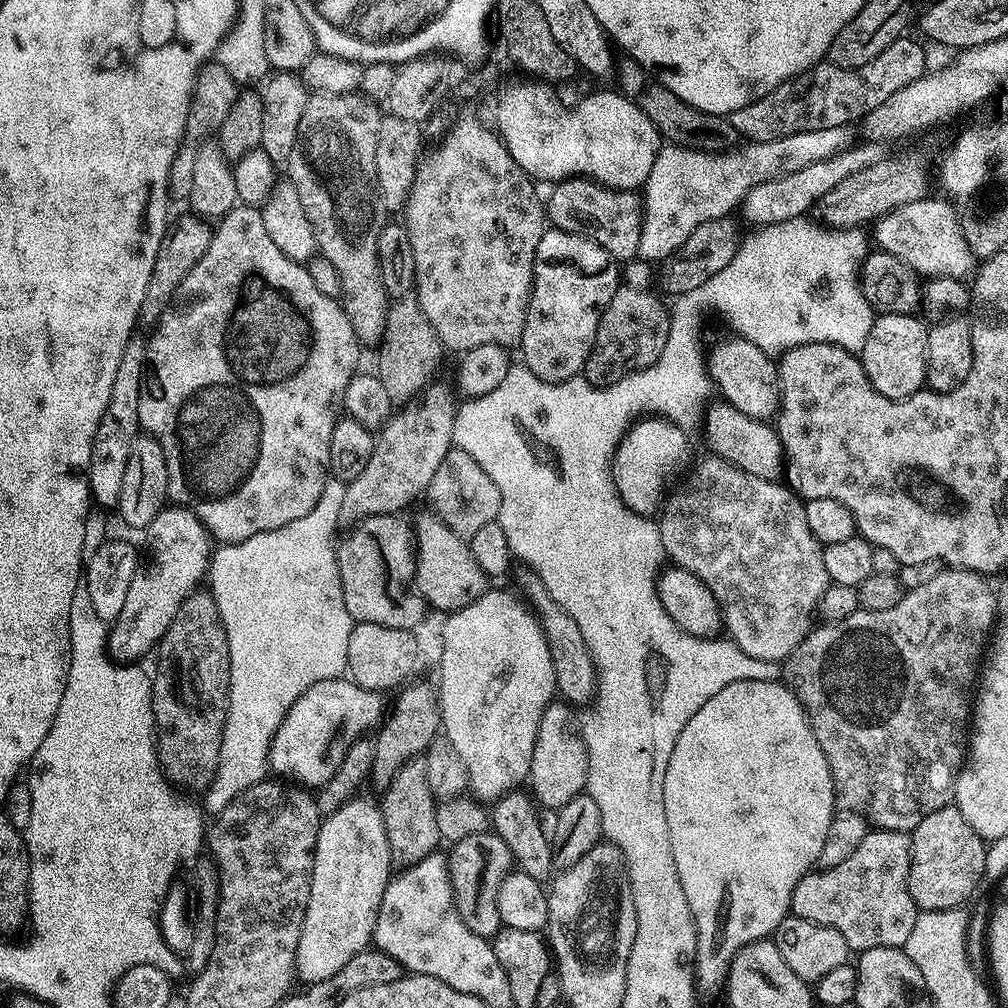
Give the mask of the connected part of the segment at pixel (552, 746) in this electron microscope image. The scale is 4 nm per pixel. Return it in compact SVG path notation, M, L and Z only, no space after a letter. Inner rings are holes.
M553 702L542 714L542 722L538 726L527 783L532 784L530 792L537 805L546 808L560 809L588 787L588 748L584 745L578 724L576 728L571 711L573 709L567 703Z

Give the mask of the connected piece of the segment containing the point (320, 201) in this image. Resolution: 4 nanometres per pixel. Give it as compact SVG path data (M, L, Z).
M363 91L343 92L342 94L332 94L330 92L312 92L306 102L306 114L302 114L302 126L298 126L298 138L294 142L294 150L290 154L286 165L288 171L287 179L298 190L298 198L302 202L302 210L306 210L306 218L310 218L310 226L316 235L316 247L319 255L328 259L334 269L337 270L341 279L342 303L344 313L350 318L350 326L354 326L354 334L361 345L372 346L379 345L380 339L384 337L386 330L386 318L388 317L388 306L390 297L387 290L384 289L382 274L378 266L378 238L380 232L386 223L386 213L380 205L380 192L376 189L376 167L374 166L374 157L378 151L378 126L382 115L382 108L377 101L371 100L365 96Z

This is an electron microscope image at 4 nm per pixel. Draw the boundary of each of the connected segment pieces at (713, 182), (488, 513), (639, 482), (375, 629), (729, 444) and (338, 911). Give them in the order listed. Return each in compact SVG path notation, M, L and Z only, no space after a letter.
M853 125L830 126L826 130L806 130L806 134L790 134L786 138L774 138L774 142L747 143L742 152L733 150L727 154L718 152L698 152L693 148L680 145L663 145L654 160L653 169L642 186L644 202L644 233L640 239L639 259L649 262L667 261L675 257L676 251L702 226L702 222L710 222L714 218L732 216L743 205L746 194L764 182L774 178L782 178L786 174L794 174L806 166L814 166L814 162L822 162L826 158L838 155L857 143L857 129Z
M459 450L448 452L446 458L442 458L442 466L438 466L434 474L431 492L432 500L436 503L435 511L440 519L464 540L471 541L472 536L482 530L482 526L497 523L500 491L498 486L494 486L494 478L490 478L490 474L486 474L486 470L482 470L482 466L478 466L478 462L470 458L470 454Z
M640 418L621 436L612 455L612 480L617 494L631 512L651 517L665 499L664 487L689 467L688 436L680 428L683 427L679 423L667 418Z
M353 623L350 634L350 646L346 646L348 659L347 675L352 683L362 690L391 693L409 683L416 672L416 663L420 660L420 640L410 628L391 628L377 624Z
M725 400L717 401L712 404L710 402L703 413L703 416L705 415L704 438L710 448L708 450L721 460L737 465L747 473L754 474L755 477L767 480L777 479L779 472L780 475L782 472L783 448L775 429L765 421L752 419L742 414Z
M356 794L345 801L341 808L327 813L321 819L310 882L310 902L306 902L306 918L302 922L302 938L299 939L297 956L297 975L301 981L304 980L305 985L322 982L322 978L338 974L338 970L342 970L342 966L346 966L350 958L372 944L378 906L393 875L394 861L390 842L386 838L386 826L382 822L380 806L375 799L367 800L362 794Z

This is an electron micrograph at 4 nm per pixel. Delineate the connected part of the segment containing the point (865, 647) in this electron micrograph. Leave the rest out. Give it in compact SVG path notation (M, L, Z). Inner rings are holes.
M945 567L944 572L921 582L917 588L908 588L898 606L890 606L890 610L866 612L859 610L842 618L836 623L823 623L822 628L813 627L803 642L794 649L783 665L786 683L798 702L808 715L810 726L814 730L814 738L818 738L818 746L822 746L822 754L826 754L828 765L832 768L832 780L836 783L836 803L843 811L853 812L864 817L877 829L890 832L911 833L913 828L926 818L926 814L934 814L934 810L942 810L953 803L956 794L956 775L964 767L964 757L970 739L970 697L978 680L978 669L986 652L996 622L997 593L987 584L985 577L976 572L961 568Z

